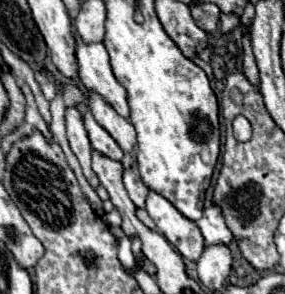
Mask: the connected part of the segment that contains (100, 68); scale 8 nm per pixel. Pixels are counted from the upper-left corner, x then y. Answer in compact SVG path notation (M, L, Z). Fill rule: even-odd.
M73 28L73 40L75 40L75 58L77 58L77 74L83 86L89 92L99 94L105 98L121 116L129 116L127 96L125 88L115 80L109 56L103 46L103 42L83 42L77 30Z

